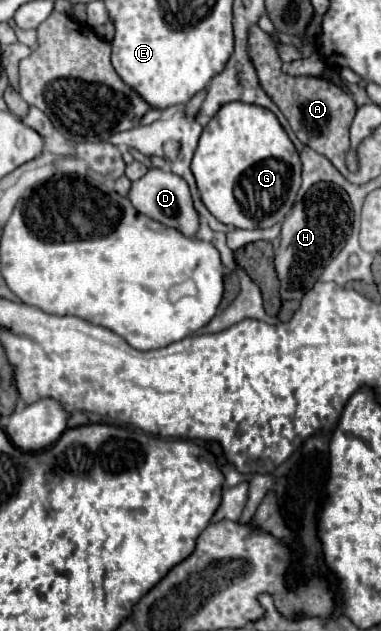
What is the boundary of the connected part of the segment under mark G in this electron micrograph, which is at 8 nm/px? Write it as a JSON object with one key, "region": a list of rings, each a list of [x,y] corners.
{"region":[[[233,101],[223,105],[203,127],[191,163],[199,195],[209,213],[237,229],[281,223],[301,187],[301,161],[285,129],[269,109]]]}

